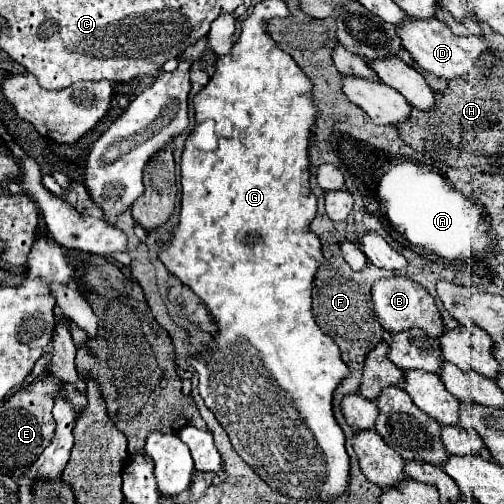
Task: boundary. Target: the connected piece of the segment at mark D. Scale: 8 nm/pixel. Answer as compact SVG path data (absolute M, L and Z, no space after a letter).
M407 18L407 22L397 26L397 34L403 40L403 48L411 52L411 56L423 70L427 70L439 78L445 78L445 80L461 78L473 66L475 58L485 50L483 40L479 40L475 36L455 36L449 30L449 26L439 22L437 18L431 18L431 20Z

